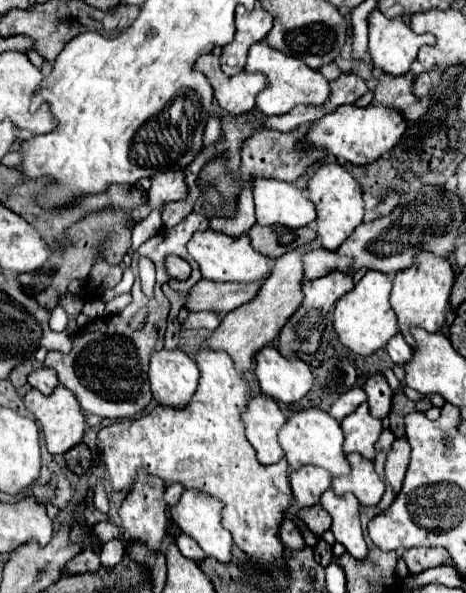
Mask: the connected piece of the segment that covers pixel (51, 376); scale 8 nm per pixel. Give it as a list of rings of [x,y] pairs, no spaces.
[[[38,368],[38,370],[34,370],[34,372],[28,376],[28,384],[30,384],[32,388],[40,390],[44,396],[48,396],[48,394],[60,384],[60,380],[58,380],[58,376],[54,374],[54,370],[50,370],[50,368]]]

